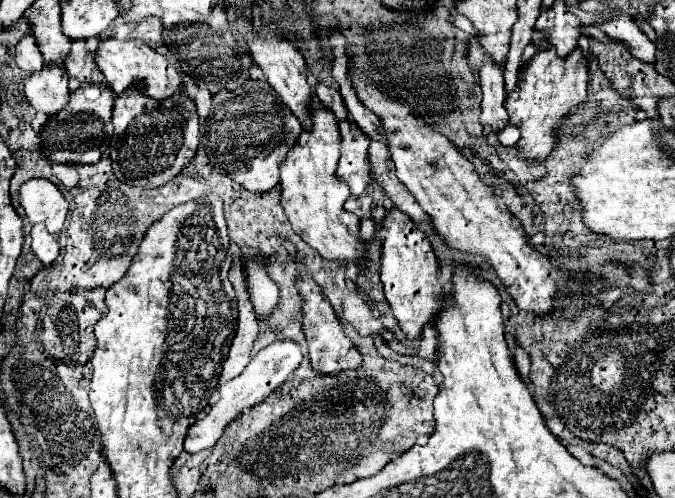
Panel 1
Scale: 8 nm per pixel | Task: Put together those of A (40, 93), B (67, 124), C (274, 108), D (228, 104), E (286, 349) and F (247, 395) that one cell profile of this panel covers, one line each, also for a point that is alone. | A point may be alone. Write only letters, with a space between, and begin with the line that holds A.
A
B
C D
E F

